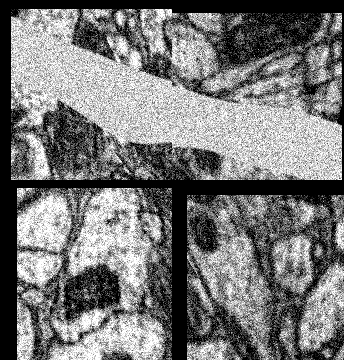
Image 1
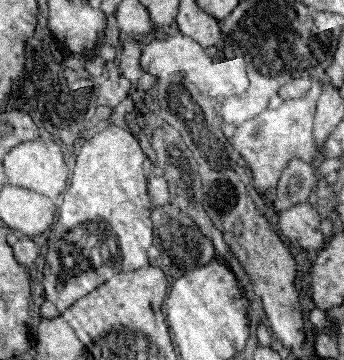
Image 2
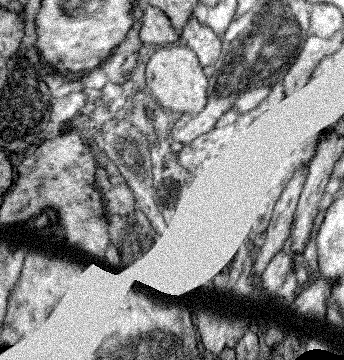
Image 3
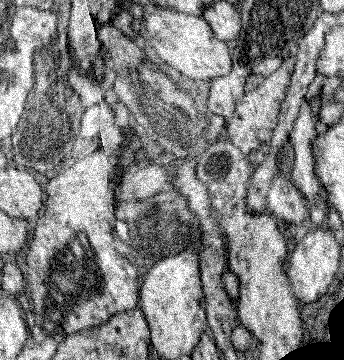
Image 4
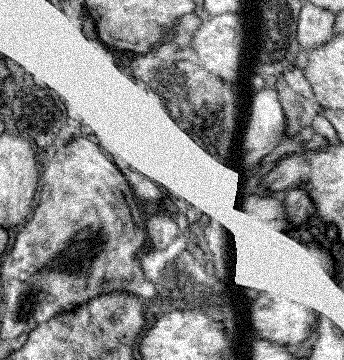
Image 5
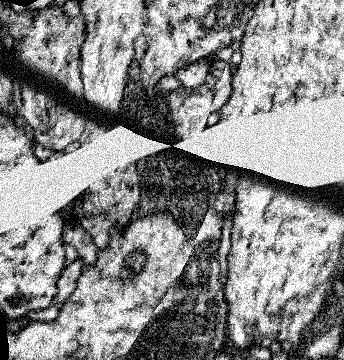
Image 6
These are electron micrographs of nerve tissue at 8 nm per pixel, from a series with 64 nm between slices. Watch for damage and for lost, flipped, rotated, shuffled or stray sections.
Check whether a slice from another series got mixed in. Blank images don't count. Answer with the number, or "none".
6

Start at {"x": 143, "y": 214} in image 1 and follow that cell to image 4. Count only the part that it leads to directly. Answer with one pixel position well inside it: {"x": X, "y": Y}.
{"x": 146, "y": 184}

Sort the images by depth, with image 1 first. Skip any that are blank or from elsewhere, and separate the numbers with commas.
1, 2, 3, 4, 5

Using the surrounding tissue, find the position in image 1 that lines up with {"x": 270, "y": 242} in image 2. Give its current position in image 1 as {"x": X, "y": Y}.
{"x": 255, "y": 292}

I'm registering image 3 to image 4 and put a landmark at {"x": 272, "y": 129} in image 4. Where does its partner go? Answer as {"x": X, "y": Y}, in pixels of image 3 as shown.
{"x": 276, "y": 200}

